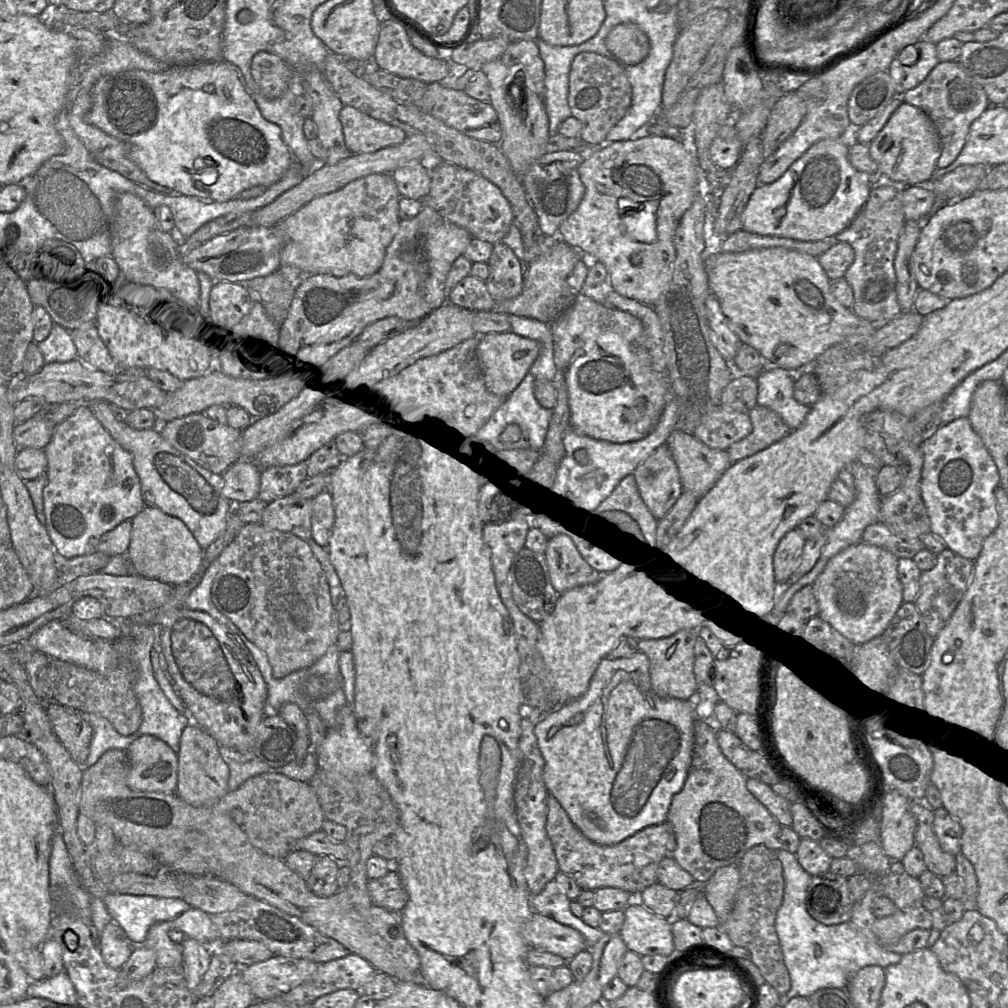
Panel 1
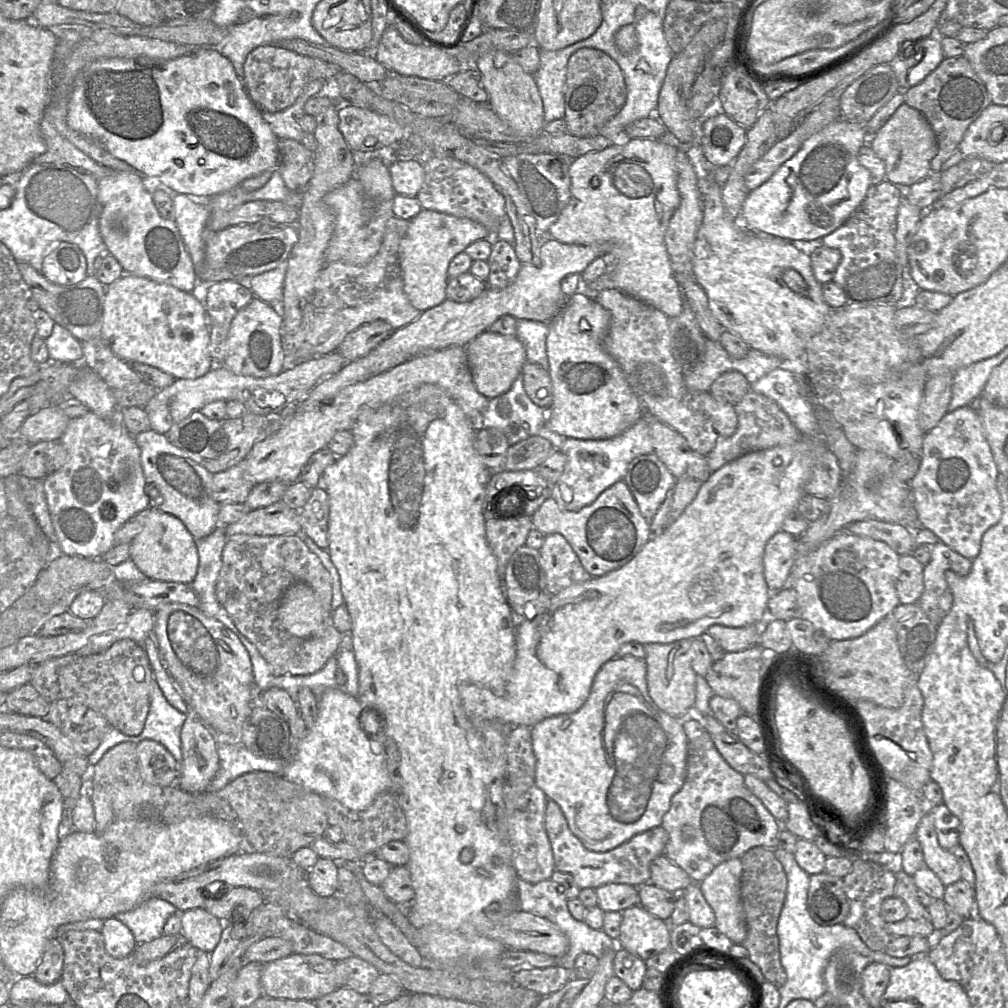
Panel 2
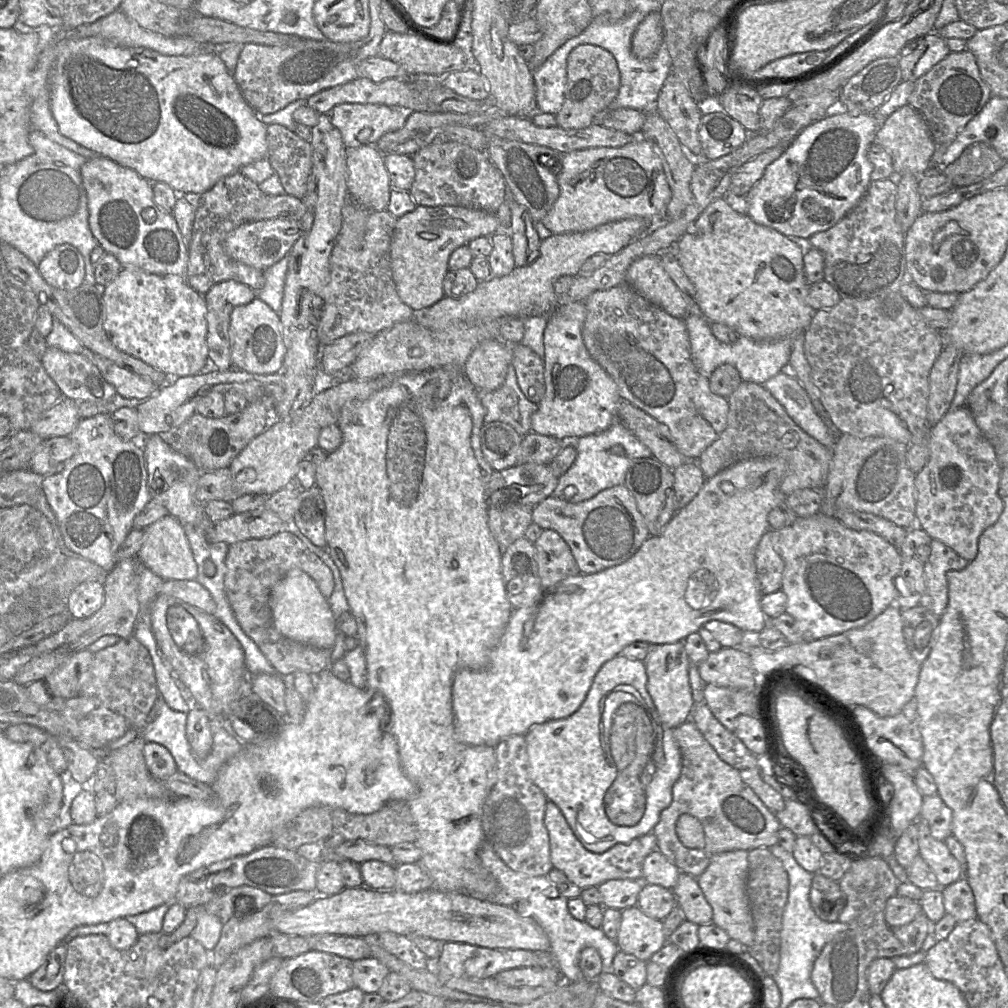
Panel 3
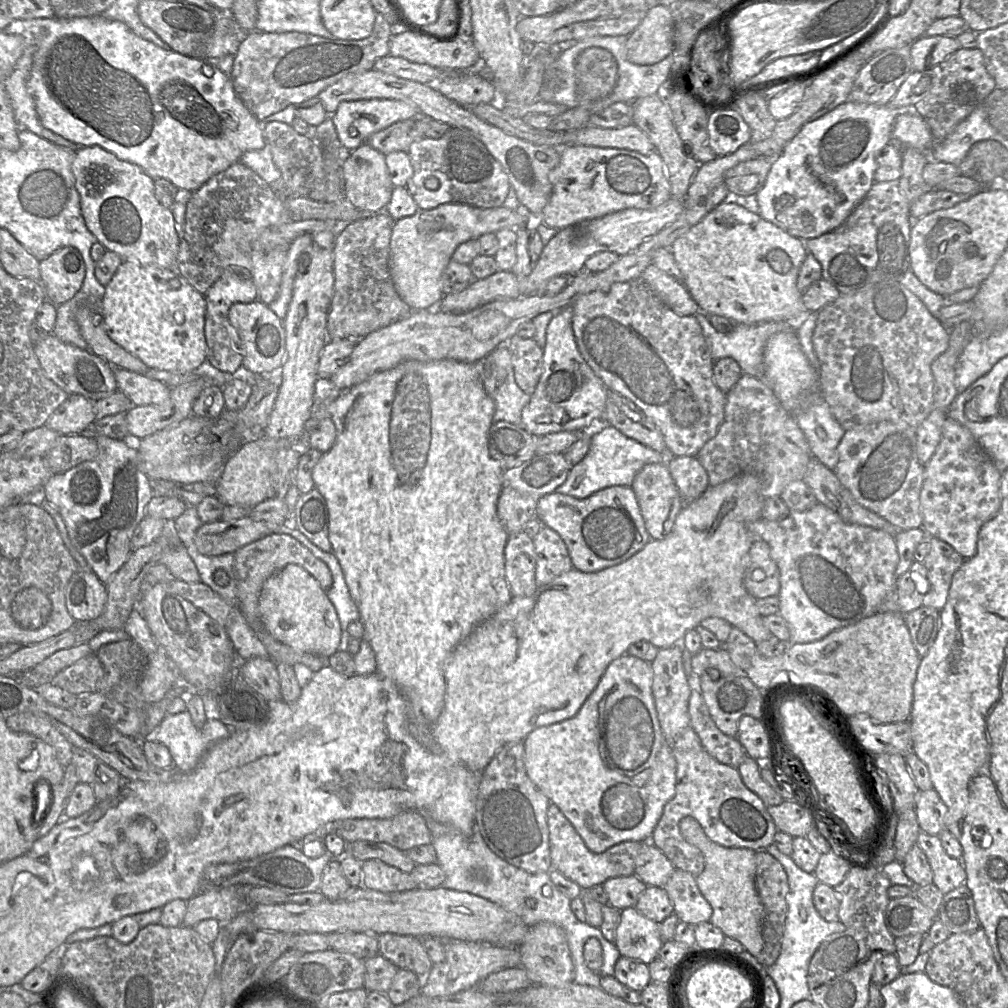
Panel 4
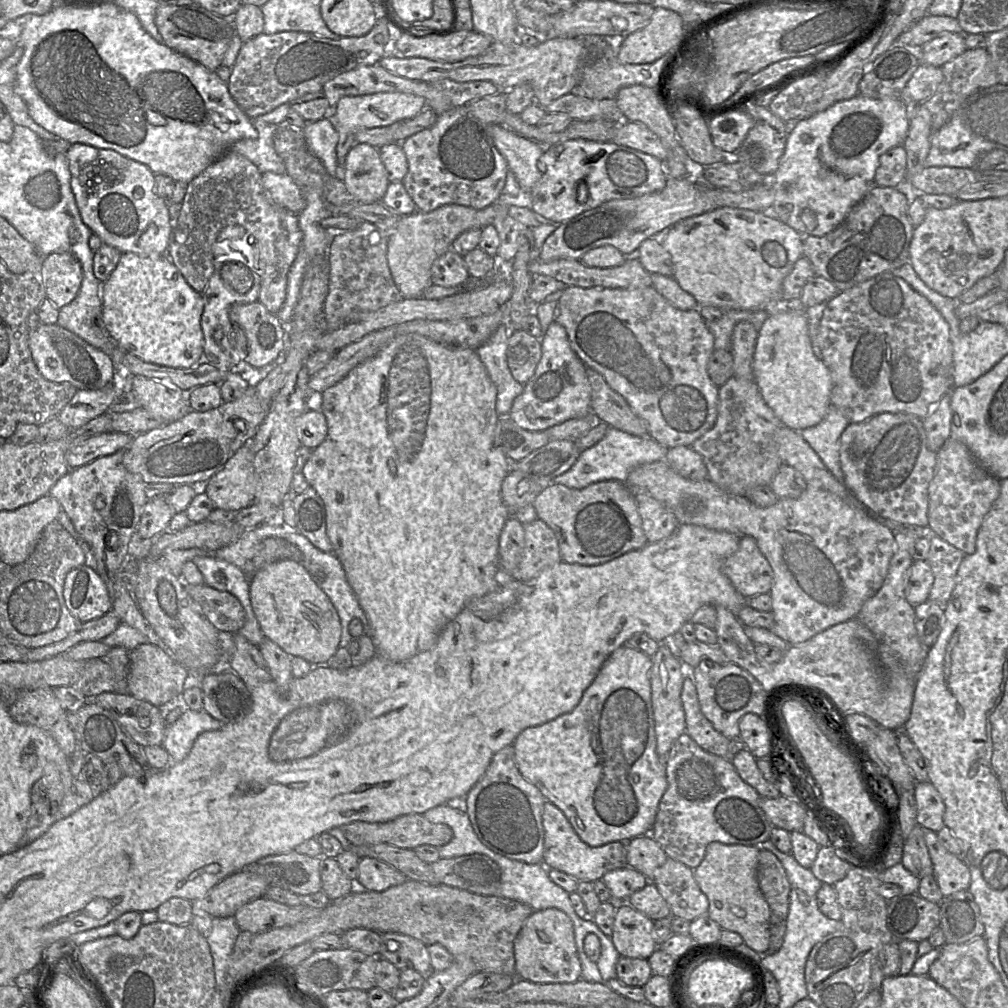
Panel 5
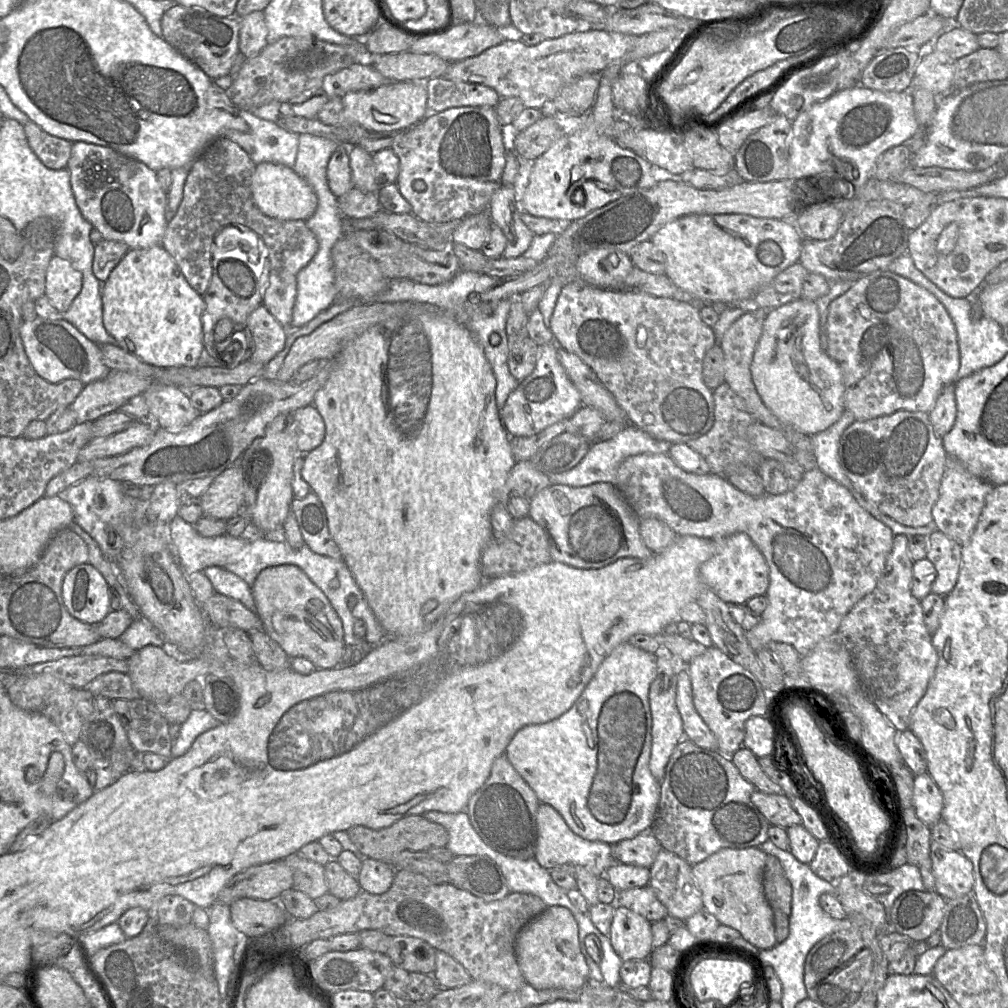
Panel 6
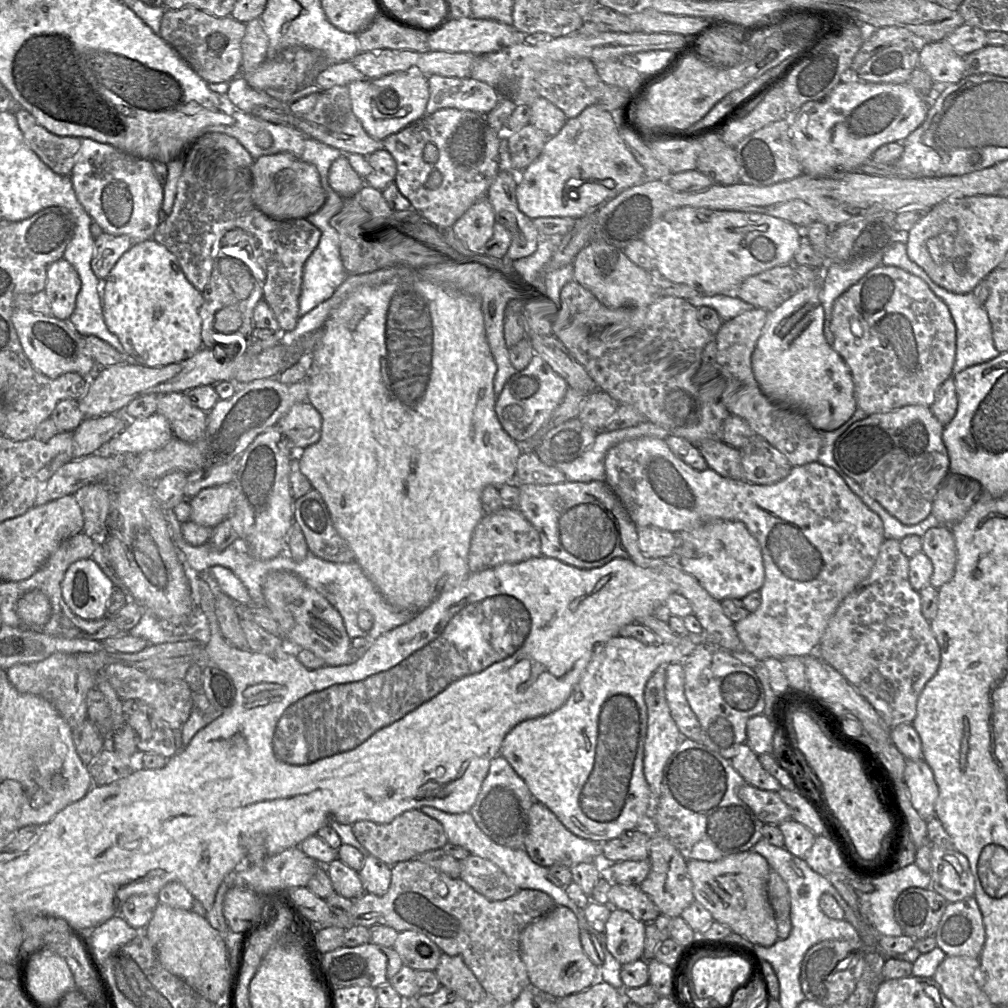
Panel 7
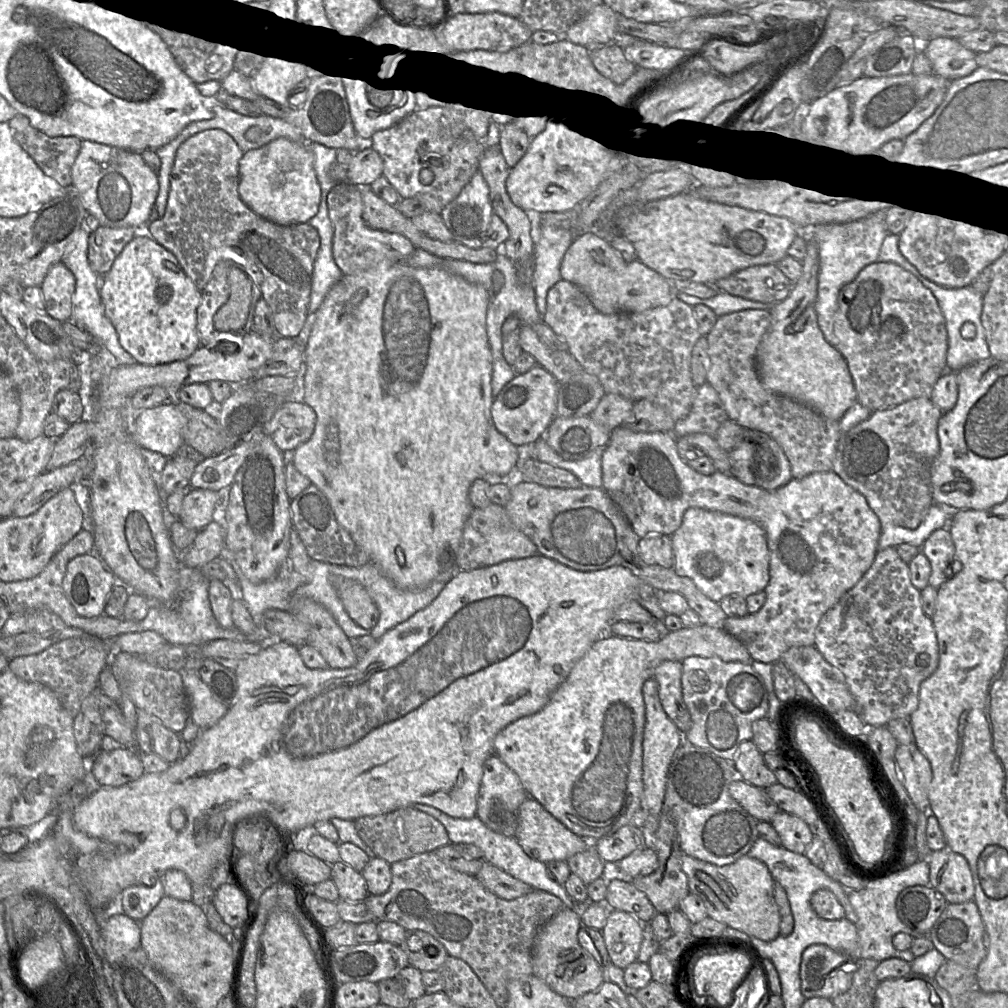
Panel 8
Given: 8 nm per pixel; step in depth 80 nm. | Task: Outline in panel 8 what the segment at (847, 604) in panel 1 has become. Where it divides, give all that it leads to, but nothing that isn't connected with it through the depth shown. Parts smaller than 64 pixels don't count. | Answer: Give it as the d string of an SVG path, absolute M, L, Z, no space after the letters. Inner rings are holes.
M623 426L615 428L610 434L610 440L602 456L602 488L626 517L633 531L640 539L652 534L671 536L681 526L683 515L689 508L701 508L704 510L720 512L749 519L758 523L765 531L770 553L770 579L768 585L764 589L766 601L762 608L754 614L747 614L746 616L739 618L726 618L723 629L746 646L753 661L762 663L774 664L781 661L783 654L791 647L814 645L816 628L822 616L833 607L848 590L858 583L875 559L878 552L878 541L881 531L881 524L878 516L869 507L866 499L851 486L847 485L834 471L816 472L801 479L792 478L786 485L776 490L766 490L760 487L745 485L730 474L716 471L713 474L704 475L696 472L679 457L676 441L677 439L670 432L644 433L634 432Z

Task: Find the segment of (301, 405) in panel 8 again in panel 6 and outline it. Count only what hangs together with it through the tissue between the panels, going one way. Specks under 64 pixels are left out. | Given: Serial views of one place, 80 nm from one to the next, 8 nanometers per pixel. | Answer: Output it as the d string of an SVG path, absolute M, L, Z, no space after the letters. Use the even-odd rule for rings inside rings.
M310 404L295 410L291 422L298 450L311 451L323 442L325 424L315 406Z

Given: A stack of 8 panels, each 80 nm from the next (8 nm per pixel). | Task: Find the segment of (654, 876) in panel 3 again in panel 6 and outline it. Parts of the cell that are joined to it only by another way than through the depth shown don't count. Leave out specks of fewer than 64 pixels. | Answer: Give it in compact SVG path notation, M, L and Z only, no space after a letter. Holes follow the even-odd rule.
M651 832L621 840L612 845L612 855L617 862L650 868L662 849Z

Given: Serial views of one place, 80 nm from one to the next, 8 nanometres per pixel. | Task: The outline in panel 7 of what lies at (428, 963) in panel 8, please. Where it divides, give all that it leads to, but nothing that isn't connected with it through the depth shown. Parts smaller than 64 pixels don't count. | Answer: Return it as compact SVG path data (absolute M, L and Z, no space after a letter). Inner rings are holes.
M402 931L398 933L396 941L392 947L400 956L404 966L414 971L433 971L435 972L442 950L426 935L416 931Z

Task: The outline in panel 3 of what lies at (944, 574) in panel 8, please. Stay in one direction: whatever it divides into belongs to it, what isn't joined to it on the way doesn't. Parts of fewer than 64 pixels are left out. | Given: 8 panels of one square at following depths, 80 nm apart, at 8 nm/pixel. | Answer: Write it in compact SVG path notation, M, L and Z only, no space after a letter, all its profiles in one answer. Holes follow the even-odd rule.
M936 539L930 542L930 548L931 553L927 562L924 563L926 589L919 605L940 618L948 605L947 572L961 571L969 564L969 561Z

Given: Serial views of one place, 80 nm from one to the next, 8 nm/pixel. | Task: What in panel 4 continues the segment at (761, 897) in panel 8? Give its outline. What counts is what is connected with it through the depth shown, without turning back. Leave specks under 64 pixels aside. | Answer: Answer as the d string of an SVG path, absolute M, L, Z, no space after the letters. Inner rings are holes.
M691 816L684 817L679 827L683 838L697 847L705 857L704 870L696 877L696 883L712 907L710 922L725 936L741 942L749 953L757 957L764 947L764 906L755 884L756 851L724 847L711 841L699 822Z

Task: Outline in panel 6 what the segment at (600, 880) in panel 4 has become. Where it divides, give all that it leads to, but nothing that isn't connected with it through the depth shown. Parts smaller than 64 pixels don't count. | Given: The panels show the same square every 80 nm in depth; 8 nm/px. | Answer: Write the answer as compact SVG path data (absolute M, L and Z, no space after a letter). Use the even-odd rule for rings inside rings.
M539 803L536 815L538 839L534 858L544 868L561 868L575 875L576 871L588 871L599 877L617 861L612 855L612 845L602 841L592 841L575 834L561 814L547 803Z

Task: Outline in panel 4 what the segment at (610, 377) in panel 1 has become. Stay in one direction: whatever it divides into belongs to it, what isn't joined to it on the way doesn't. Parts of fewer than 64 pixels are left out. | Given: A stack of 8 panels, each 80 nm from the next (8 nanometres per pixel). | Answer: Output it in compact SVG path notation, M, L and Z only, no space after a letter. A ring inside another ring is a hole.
M571 307L556 311L547 327L543 373L521 416L521 427L535 436L563 431L589 431L602 418L608 388L578 349L572 328L572 315Z

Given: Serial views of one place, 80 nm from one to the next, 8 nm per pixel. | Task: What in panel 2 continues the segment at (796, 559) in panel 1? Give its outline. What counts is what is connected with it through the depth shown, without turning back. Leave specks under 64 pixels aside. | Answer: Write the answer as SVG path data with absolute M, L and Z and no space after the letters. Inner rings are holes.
M785 531L777 532L766 544L764 551L764 576L771 592L785 587L797 556L797 538Z

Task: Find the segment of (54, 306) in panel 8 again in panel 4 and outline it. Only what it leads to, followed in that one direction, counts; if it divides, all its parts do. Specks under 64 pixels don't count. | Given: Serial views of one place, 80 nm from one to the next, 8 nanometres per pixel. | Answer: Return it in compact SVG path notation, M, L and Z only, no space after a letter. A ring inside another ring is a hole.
M63 247L39 264L46 300L59 306L70 300L81 288L85 264L74 247Z

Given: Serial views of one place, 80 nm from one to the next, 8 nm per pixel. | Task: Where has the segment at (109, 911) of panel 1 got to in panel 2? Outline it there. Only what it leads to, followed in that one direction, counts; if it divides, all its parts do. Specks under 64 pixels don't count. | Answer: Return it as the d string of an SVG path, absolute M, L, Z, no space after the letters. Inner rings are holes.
M149 897L135 908L114 917L131 930L137 944L144 944L160 937L167 919L177 911L169 901Z

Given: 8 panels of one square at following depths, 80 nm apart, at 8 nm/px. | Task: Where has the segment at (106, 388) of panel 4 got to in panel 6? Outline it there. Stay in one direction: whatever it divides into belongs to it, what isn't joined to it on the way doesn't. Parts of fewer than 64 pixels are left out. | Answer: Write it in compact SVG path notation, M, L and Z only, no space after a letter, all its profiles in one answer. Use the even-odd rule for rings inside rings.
M62 317L23 321L20 327L25 353L35 372L50 383L76 379L84 385L100 380L111 371L103 362L100 345L92 342Z

